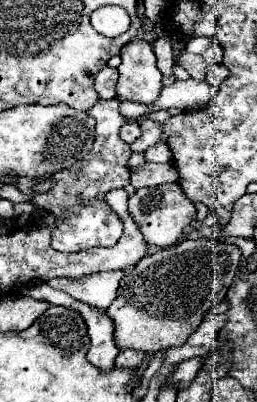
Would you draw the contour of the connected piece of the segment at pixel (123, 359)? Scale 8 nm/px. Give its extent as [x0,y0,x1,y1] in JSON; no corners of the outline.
[115,350,143,368]

